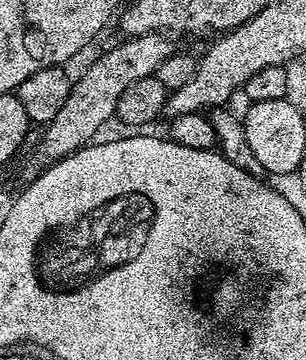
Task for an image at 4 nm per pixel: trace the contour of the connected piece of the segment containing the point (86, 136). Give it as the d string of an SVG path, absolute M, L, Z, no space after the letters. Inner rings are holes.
M165 33L145 34L136 38L126 38L122 40L119 46L111 48L107 54L102 54L79 78L73 79L70 87L70 95L68 100L64 100L64 108L60 108L60 112L56 112L56 116L51 122L45 123L42 139L38 142L38 147L34 150L30 162L26 162L22 166L23 183L29 184L42 173L43 169L58 162L62 158L67 158L70 154L75 154L77 150L82 150L91 145L99 137L98 133L102 130L102 125L106 121L113 119L117 112L117 100L136 80L150 75L157 75L160 64L164 64L164 60L168 60L168 56L172 52L170 46L171 39Z

